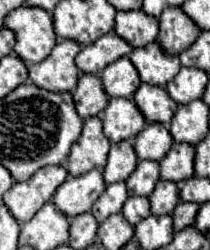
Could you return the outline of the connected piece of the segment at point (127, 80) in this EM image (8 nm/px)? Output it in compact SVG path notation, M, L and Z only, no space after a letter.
M127 56L109 64L101 74L103 90L111 98L131 98L137 86L141 84L139 74Z

